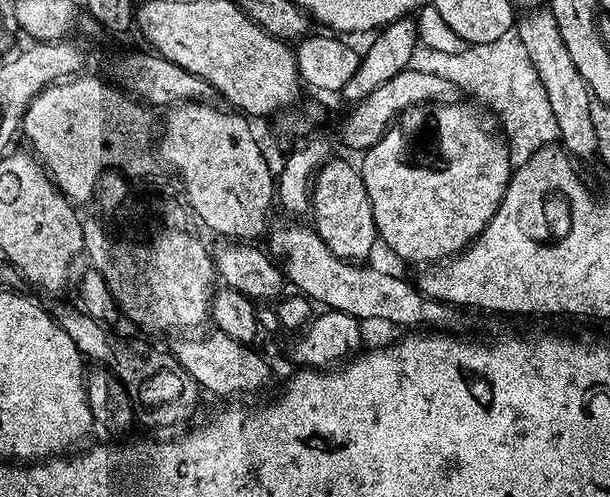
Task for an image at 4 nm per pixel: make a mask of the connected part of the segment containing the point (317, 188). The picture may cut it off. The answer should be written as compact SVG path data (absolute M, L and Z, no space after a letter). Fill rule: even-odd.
M331 157L316 172L310 189L310 217L315 218L313 230L333 249L338 259L363 261L377 245L377 232L373 221L373 205L365 189L360 168L343 159Z

